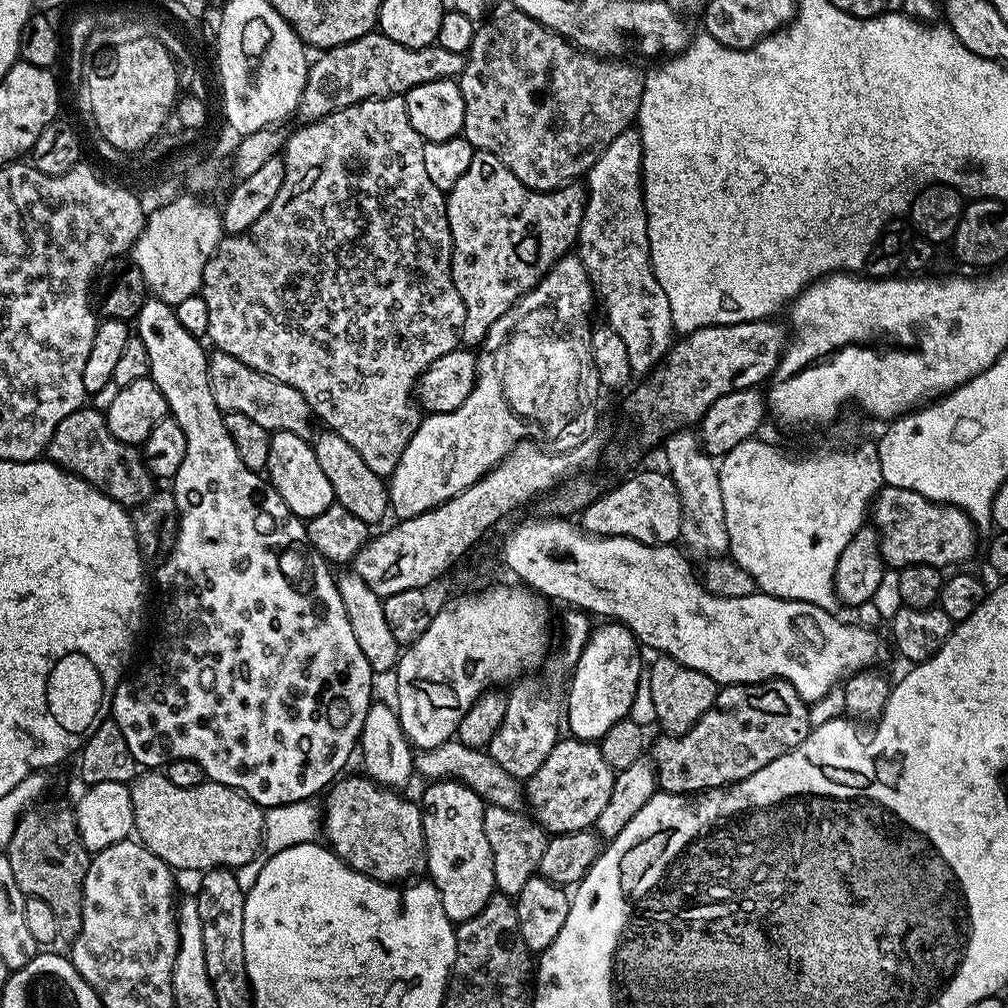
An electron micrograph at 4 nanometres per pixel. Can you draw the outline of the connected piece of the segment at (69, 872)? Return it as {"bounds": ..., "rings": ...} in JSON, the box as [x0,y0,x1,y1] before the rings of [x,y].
{"bounds":[6,804,90,942],"rings":[[[52,804],[46,805],[45,808],[40,807],[33,807],[21,816],[8,843],[6,855],[10,867],[14,869],[14,879],[18,881],[18,886],[24,891],[25,897],[42,898],[42,902],[47,902],[50,910],[54,910],[54,918],[58,922],[59,939],[71,942],[78,938],[78,934],[82,930],[84,883],[90,853],[78,834],[76,813],[71,807],[55,808]]]}

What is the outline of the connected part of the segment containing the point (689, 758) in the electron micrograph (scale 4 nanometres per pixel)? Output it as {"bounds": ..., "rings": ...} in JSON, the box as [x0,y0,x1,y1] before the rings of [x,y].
{"bounds":[650,680,809,794],"rings":[[[766,680],[762,684],[729,684],[721,687],[716,694],[716,707],[711,708],[689,732],[681,736],[661,735],[656,745],[651,745],[650,756],[656,763],[656,780],[661,789],[677,794],[703,794],[709,790],[736,784],[739,780],[750,778],[762,766],[782,758],[794,750],[808,736],[809,705],[785,680]]]}

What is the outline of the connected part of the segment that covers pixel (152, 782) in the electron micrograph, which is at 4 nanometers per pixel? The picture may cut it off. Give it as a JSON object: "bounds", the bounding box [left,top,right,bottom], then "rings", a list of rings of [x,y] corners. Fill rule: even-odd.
{"bounds":[131,770,265,874],"rings":[[[156,770],[137,775],[131,789],[135,835],[174,870],[195,874],[212,868],[235,870],[257,859],[264,842],[265,809],[243,792],[211,782],[189,788],[174,786],[167,775]]]}

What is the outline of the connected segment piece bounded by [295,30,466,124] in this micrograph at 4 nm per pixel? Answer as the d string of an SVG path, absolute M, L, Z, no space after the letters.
M379 30L367 32L362 38L354 38L354 42L321 51L317 56L320 57L309 63L302 98L295 111L304 124L313 124L358 102L383 100L386 96L403 97L414 86L422 86L422 82L459 77L466 59L465 53L439 46L407 48L386 38Z

